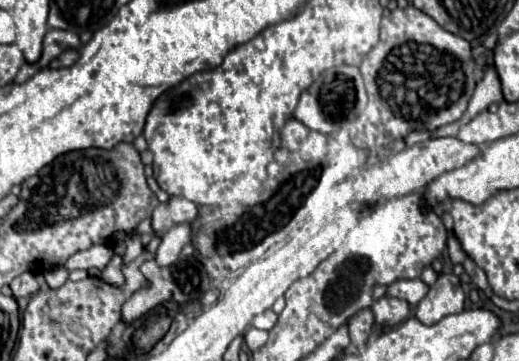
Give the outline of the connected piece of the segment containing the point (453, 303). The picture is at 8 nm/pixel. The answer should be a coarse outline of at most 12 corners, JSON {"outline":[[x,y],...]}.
{"outline":[[440,275],[416,307],[416,319],[434,325],[464,311],[460,279]]}

